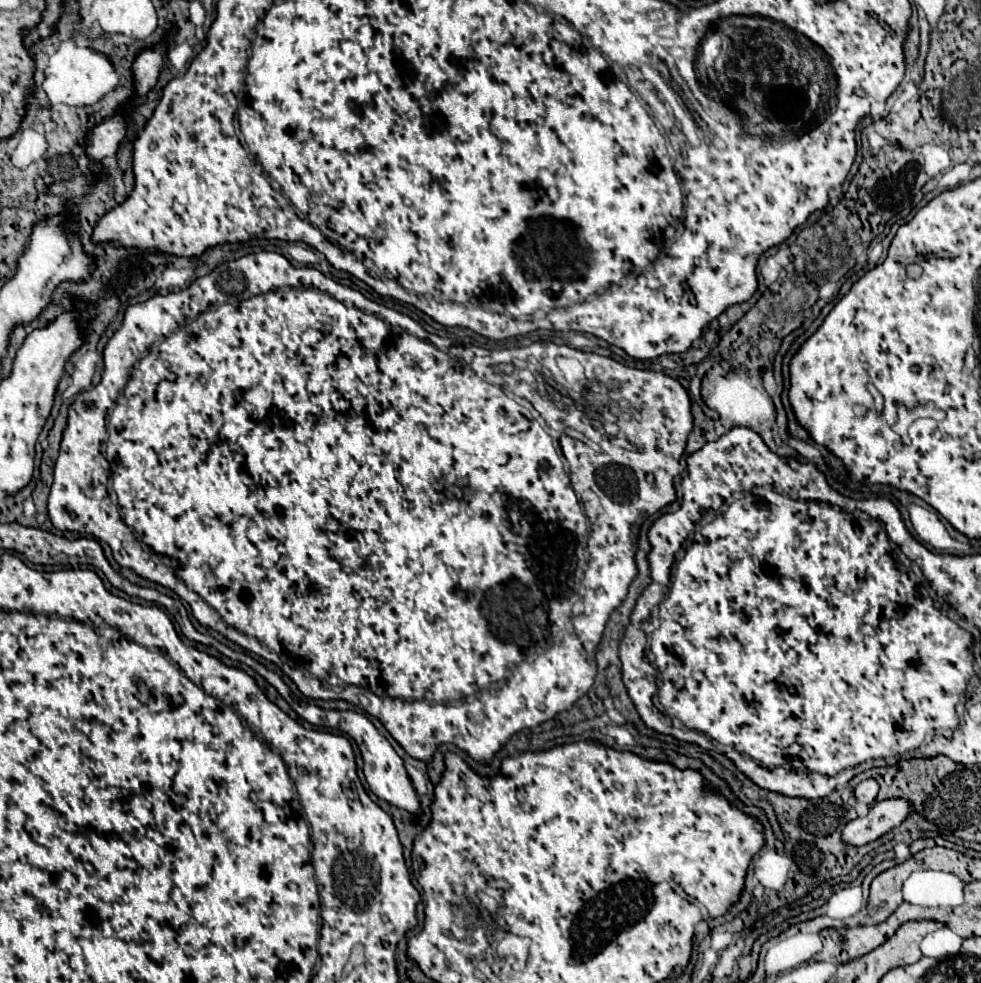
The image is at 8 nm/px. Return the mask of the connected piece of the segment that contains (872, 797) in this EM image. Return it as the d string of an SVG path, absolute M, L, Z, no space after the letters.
M868 778L864 782L860 782L854 790L854 796L858 802L864 802L864 804L874 804L876 802L876 796L878 796L878 782Z

